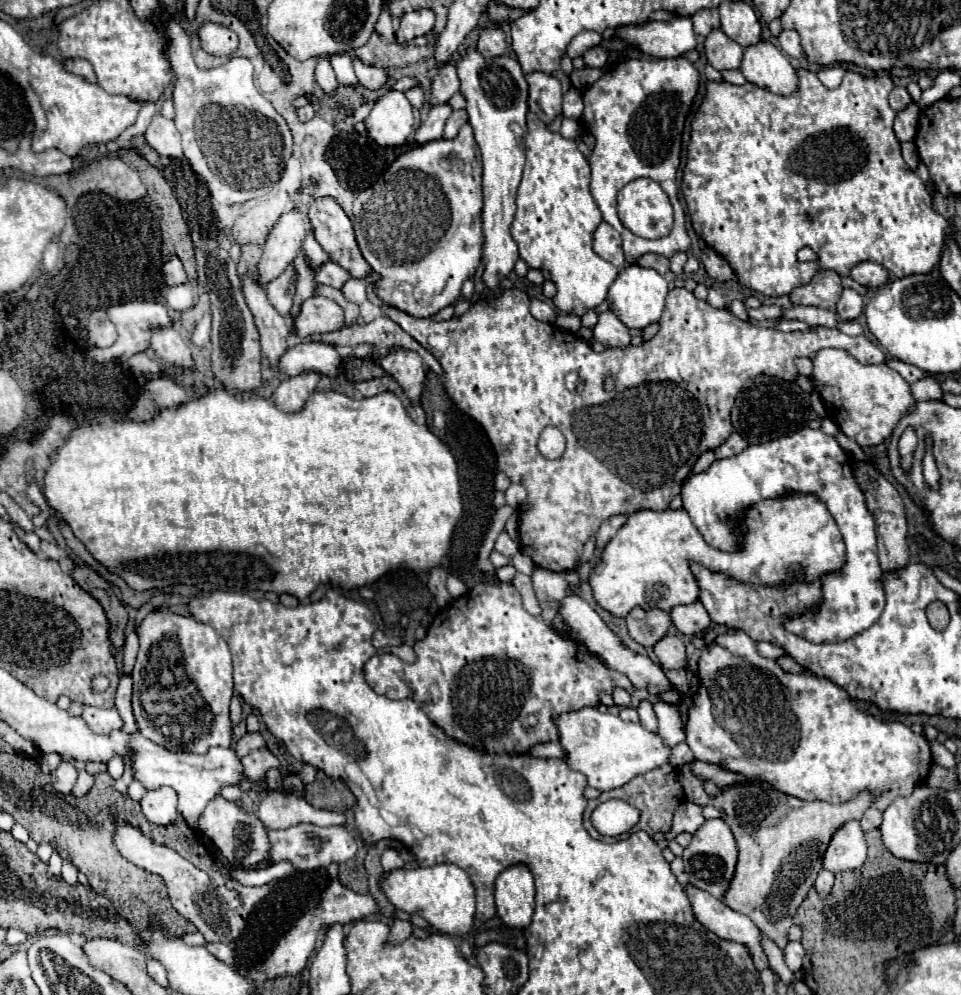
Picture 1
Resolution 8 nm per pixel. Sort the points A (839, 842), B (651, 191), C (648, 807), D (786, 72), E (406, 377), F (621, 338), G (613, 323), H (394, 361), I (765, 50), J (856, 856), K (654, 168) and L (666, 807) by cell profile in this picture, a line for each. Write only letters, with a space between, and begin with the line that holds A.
A J
B
C L
D I
E H
F G
K

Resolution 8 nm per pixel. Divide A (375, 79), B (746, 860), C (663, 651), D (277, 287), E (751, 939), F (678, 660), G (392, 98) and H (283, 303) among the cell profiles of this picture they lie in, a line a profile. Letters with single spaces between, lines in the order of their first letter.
A
B
C F
D H
E
G

